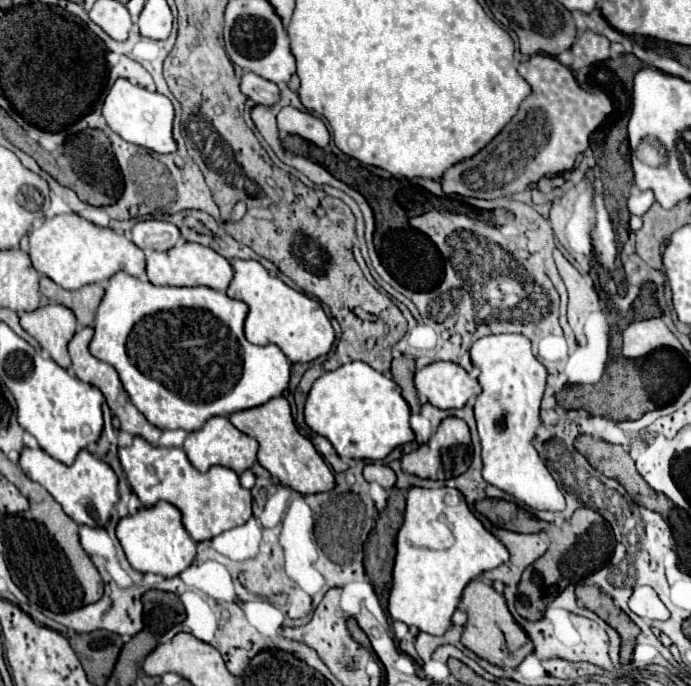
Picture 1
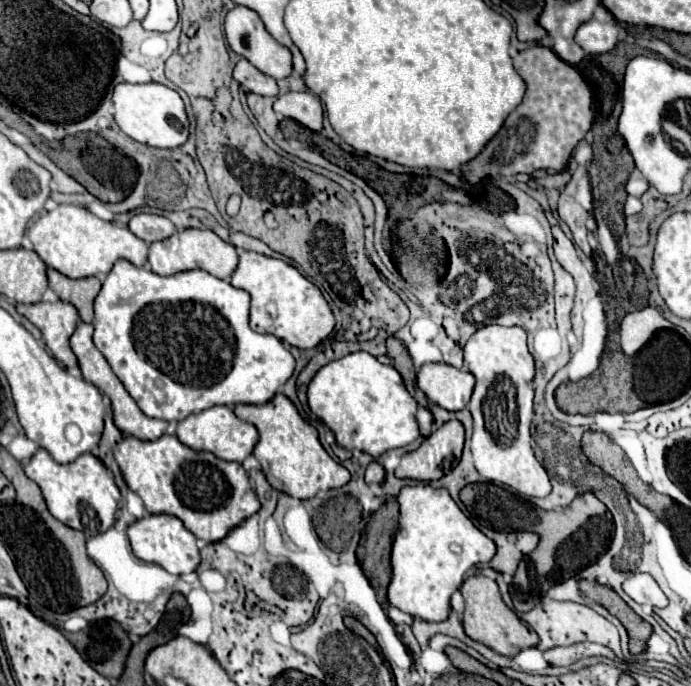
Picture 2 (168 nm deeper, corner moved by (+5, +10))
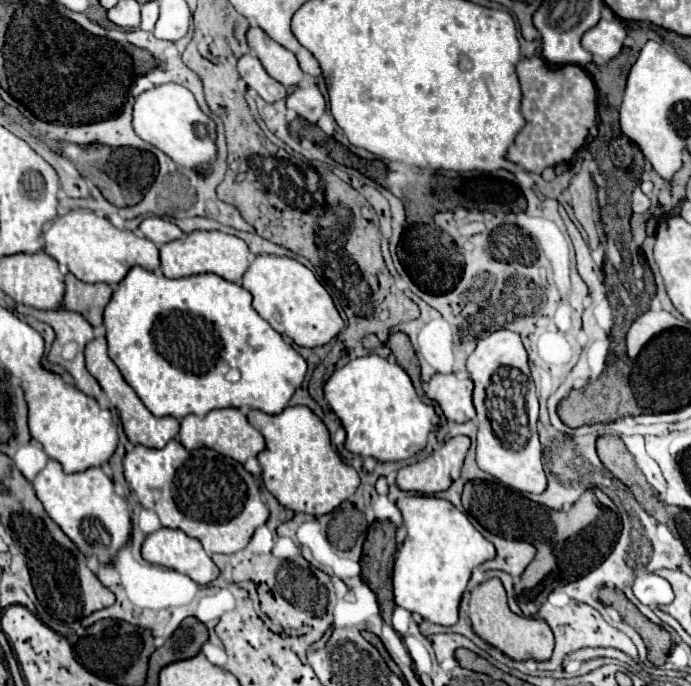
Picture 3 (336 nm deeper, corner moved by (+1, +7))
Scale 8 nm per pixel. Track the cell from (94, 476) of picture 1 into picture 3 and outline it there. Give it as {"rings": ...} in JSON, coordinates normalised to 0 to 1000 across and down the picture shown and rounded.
{"rings":[[[69,671],[67,682],[49,697],[46,708],[69,752],[90,770],[90,776],[113,796],[124,813],[139,810],[153,825],[165,822],[168,808],[182,796],[188,784],[191,752],[185,732],[165,717],[162,700],[145,682],[96,691],[81,671]]]}

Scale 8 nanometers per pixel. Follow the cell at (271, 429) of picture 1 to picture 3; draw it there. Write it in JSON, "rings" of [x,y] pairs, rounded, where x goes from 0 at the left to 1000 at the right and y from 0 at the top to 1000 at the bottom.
{"rings":[[[417,592],[399,606],[362,598],[359,615],[376,627],[385,641],[385,653],[373,662],[379,697],[388,717],[411,741],[466,752],[489,741],[521,708],[518,688],[492,671],[478,647],[475,624],[446,592]]]}

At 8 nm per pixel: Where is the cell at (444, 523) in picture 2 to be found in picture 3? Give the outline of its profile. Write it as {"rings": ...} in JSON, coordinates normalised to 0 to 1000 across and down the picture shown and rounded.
{"rings":[[[593,723],[576,729],[585,752],[588,787],[573,808],[569,828],[570,876],[590,892],[608,895],[628,910],[654,913],[663,907],[663,880],[680,845],[683,828],[718,810],[715,793],[706,790],[648,729],[631,723]]]}

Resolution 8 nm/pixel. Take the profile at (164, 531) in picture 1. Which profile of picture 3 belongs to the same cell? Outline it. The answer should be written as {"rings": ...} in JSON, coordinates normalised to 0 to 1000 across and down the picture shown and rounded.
{"rings":[[[232,770],[217,778],[205,793],[205,810],[220,822],[275,840],[289,854],[301,854],[318,840],[315,825],[292,793],[260,773]]]}

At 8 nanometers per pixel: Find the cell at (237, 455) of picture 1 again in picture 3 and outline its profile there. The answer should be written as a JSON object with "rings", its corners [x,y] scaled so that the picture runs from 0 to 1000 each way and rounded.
{"rings":[[[321,595],[307,598],[298,606],[269,606],[260,615],[260,644],[266,653],[307,653],[330,668],[339,668],[342,673],[356,673],[362,665],[373,665],[373,659],[382,656],[382,636],[356,612],[353,601],[344,595]]]}

